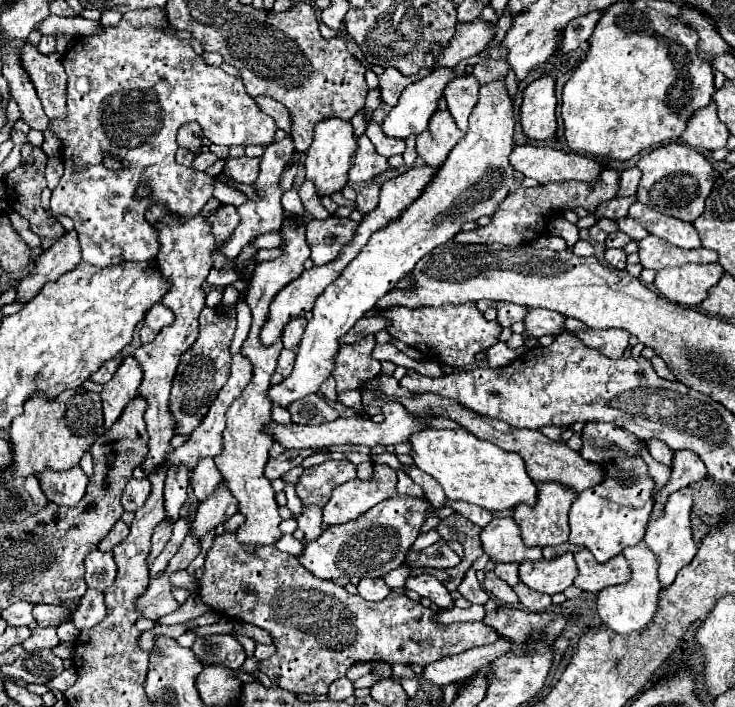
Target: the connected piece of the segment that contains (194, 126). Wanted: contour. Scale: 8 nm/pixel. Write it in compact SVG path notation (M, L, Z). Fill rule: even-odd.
M186 123L178 129L178 145L190 149L192 153L196 153L202 147L200 137L202 137L202 129L198 123Z

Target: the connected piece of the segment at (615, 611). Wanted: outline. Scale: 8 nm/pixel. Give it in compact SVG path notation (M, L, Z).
M638 543L624 553L628 565L630 565L630 579L622 585L614 585L602 593L598 593L596 609L600 615L600 621L604 627L612 629L618 635L628 635L634 633L642 627L646 627L658 609L658 593L660 593L660 581L656 577L656 567L658 561L654 561L654 555L650 555L650 549L646 549L646 543Z

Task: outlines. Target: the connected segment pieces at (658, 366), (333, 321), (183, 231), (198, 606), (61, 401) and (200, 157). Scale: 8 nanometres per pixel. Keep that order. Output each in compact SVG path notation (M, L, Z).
M654 355L652 357L652 365L654 365L654 369L656 369L656 373L662 377L662 379L676 379L674 375L672 375L672 371L668 369L668 365L662 361L662 357L658 357L658 355Z
M500 79L484 85L480 89L480 101L470 115L468 133L450 151L446 163L424 187L422 195L410 203L398 219L374 231L358 257L350 261L342 275L316 299L312 319L304 329L290 377L282 379L278 385L272 385L266 393L272 403L288 409L290 403L316 393L334 371L334 357L340 349L340 339L354 327L354 323L364 317L366 311L374 309L376 301L394 289L396 283L402 281L424 255L460 233L464 223L476 221L482 215L494 215L498 211L500 203L508 197L516 181L514 167L510 165L510 153L514 149L512 131L512 99L506 95L504 81Z
M202 215L194 217L194 221L182 221L182 225L162 225L162 253L158 253L156 263L158 263L162 277L170 283L170 291L162 297L162 303L170 311L174 311L176 319L172 325L162 329L152 343L142 345L134 353L134 357L138 359L144 371L144 379L142 379L138 393L148 399L144 419L146 419L146 429L150 435L150 441L148 441L150 453L142 465L144 473L150 473L150 469L154 469L154 465L158 465L158 461L162 461L162 457L166 457L166 453L172 449L170 439L174 437L174 419L170 417L170 411L168 411L168 393L172 387L172 377L176 373L180 355L198 337L198 317L200 317L200 311L206 299L206 293L202 291L202 283L208 271L212 269L210 253L214 247L216 245L214 245L210 225L202 221Z
M193 593L180 608L164 617L161 617L158 620L158 623L161 625L184 623L211 610L211 608L204 604L202 600L201 603L197 603L195 600L201 600L198 593Z
M66 389L54 401L46 401L46 397L34 397L34 401L26 401L24 415L16 417L10 425L10 439L14 451L14 477L40 477L44 471L68 471L80 465L84 453L90 451L90 445L104 433L104 417L102 417L102 403L100 395L94 391Z
M204 151L204 153L198 153L198 155L196 155L196 159L194 159L192 167L194 167L194 169L200 169L200 171L206 171L206 169L216 161L216 159L218 159L218 157L216 157L214 153Z

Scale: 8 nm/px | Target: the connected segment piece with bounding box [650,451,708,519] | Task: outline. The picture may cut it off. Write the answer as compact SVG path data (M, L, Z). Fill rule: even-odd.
M690 451L674 453L674 463L672 463L670 471L672 471L672 477L670 477L668 485L664 489L660 489L660 493L656 497L656 505L654 505L654 511L650 515L652 519L656 519L664 513L664 503L666 503L670 493L674 493L682 487L688 487L688 485L692 485L708 475L706 465L700 461L700 457L696 453L690 453Z

